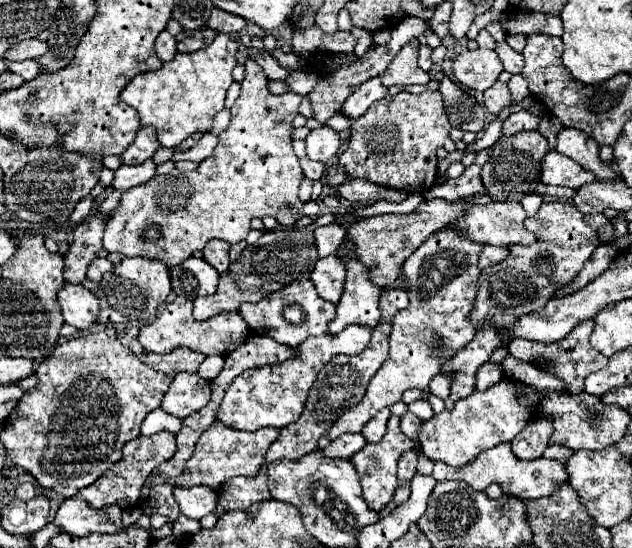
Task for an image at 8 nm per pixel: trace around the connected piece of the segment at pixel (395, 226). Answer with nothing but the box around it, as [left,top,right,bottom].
[346,193,494,287]

